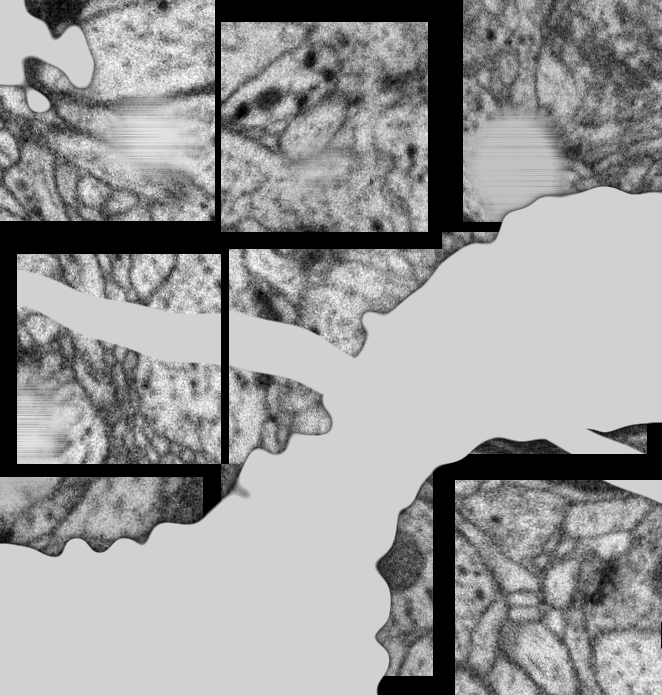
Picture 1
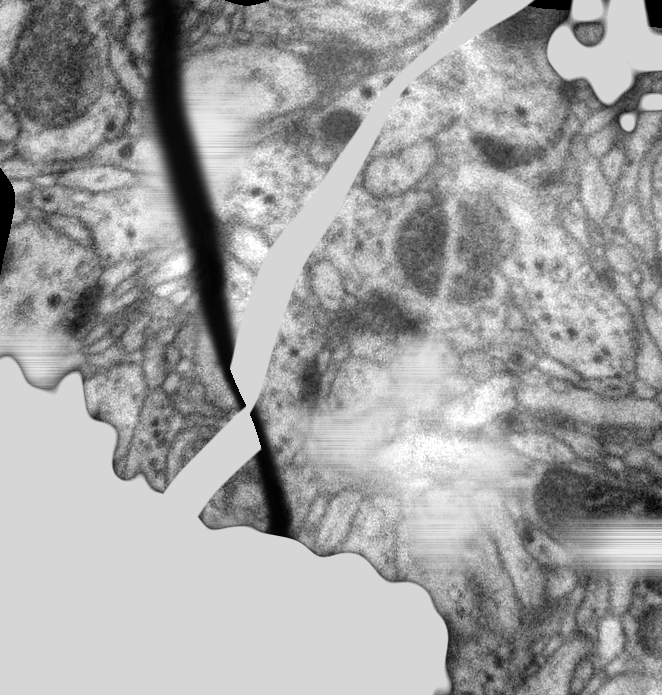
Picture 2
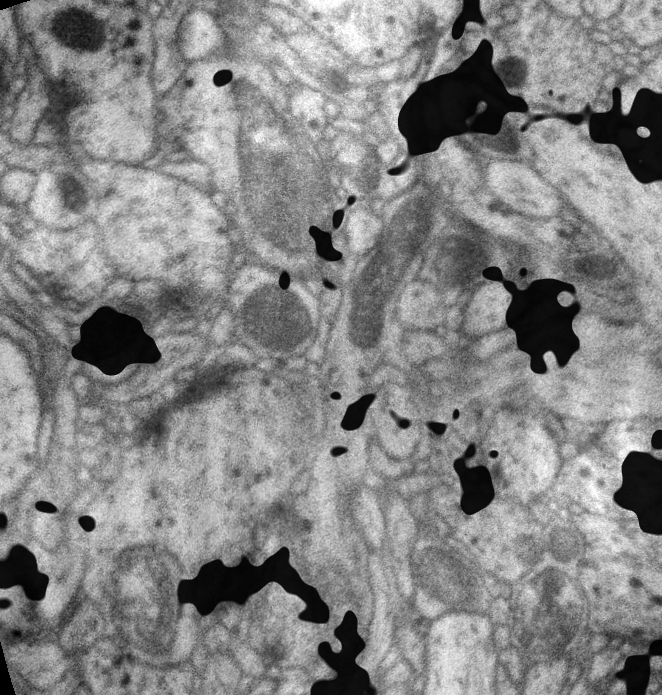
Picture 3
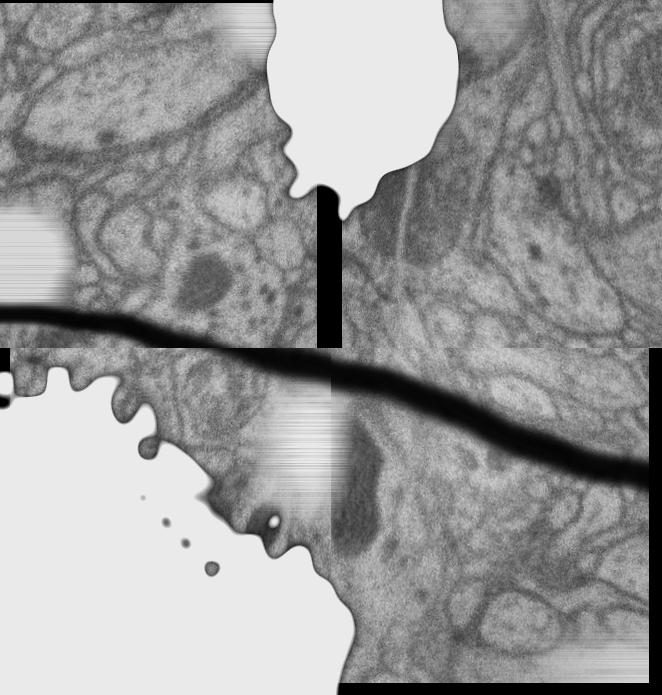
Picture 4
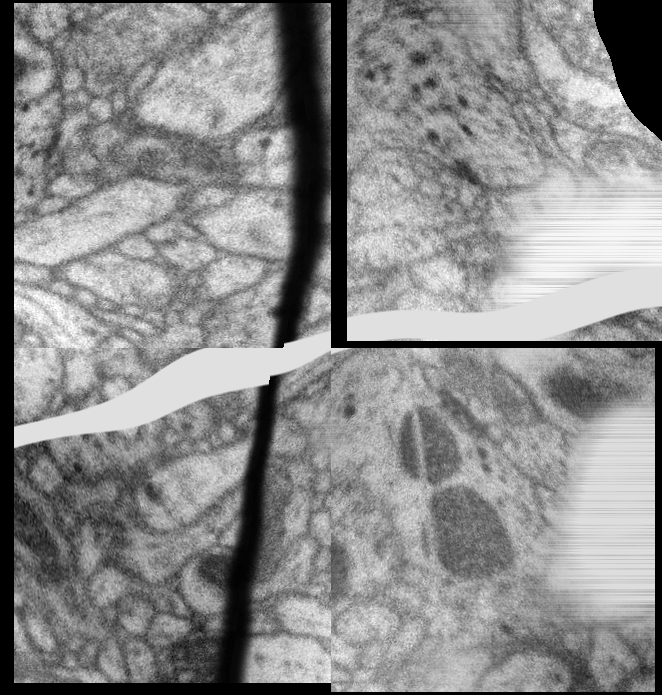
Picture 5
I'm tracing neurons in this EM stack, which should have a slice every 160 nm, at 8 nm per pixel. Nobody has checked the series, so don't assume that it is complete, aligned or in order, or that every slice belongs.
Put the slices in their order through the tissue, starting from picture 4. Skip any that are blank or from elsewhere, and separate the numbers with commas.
4, 2, 1, 5, 3

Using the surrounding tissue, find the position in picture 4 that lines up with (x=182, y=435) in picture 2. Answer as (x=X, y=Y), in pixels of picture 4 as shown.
(x=189, y=363)

